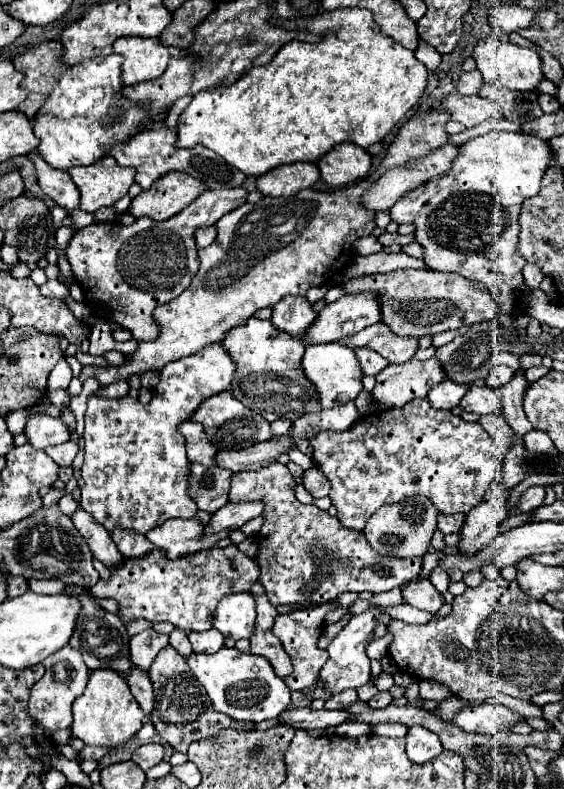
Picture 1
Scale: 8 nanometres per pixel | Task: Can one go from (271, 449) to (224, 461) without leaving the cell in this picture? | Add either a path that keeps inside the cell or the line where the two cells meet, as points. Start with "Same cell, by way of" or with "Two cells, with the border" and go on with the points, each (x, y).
Same cell, by way of (247, 459)

